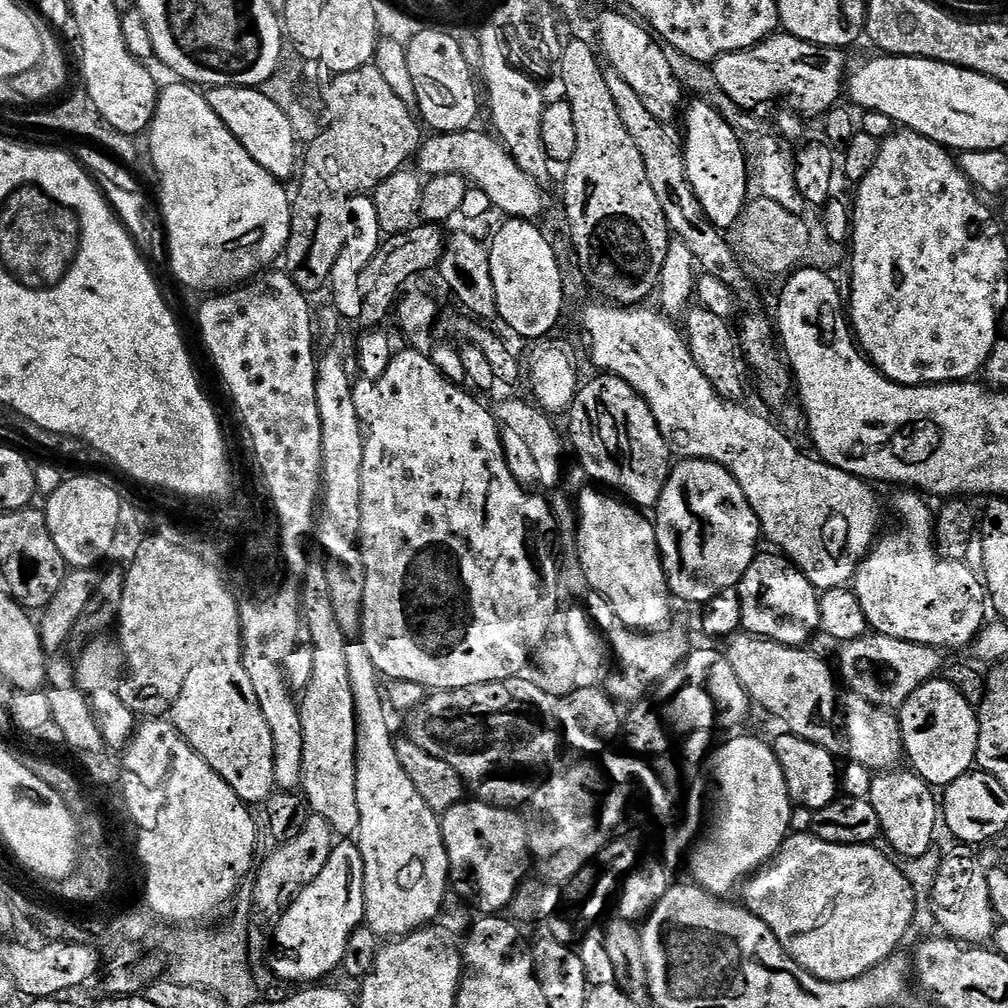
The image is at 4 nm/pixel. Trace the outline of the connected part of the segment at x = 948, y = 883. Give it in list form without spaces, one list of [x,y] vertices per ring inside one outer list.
[[[958,855],[945,857],[934,877],[933,916],[945,937],[966,946],[984,946],[995,937],[998,926],[990,902],[988,872],[974,859]]]

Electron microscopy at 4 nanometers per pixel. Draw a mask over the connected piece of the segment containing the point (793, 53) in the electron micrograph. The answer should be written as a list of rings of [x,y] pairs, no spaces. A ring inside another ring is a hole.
[[[774,34],[751,52],[720,56],[711,69],[722,94],[735,106],[752,110],[771,100],[785,100],[785,105],[801,118],[824,118],[841,103],[846,92],[844,56],[839,48],[819,48],[787,34]]]

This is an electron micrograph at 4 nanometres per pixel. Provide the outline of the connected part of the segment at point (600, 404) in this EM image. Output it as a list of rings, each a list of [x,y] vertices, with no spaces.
[[[615,378],[605,379],[605,384],[586,383],[579,389],[579,395],[570,408],[572,414],[572,444],[576,447],[576,456],[584,467],[584,472],[597,485],[611,490],[617,497],[623,498],[629,505],[640,510],[655,509],[664,492],[670,471],[670,449],[664,441],[664,435],[658,430],[658,422],[650,406],[629,384]]]

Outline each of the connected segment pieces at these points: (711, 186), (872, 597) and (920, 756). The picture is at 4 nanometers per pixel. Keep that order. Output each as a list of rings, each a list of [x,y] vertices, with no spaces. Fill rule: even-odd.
[[[693,99],[693,104],[683,109],[684,140],[682,151],[686,178],[702,204],[706,218],[718,229],[735,229],[741,223],[740,215],[749,203],[748,160],[744,157],[741,137],[715,112],[705,100]]]
[[[912,490],[901,491],[892,508],[900,519],[900,529],[889,540],[881,539],[861,561],[854,577],[854,591],[866,614],[869,629],[877,636],[889,636],[910,644],[924,644],[927,648],[964,648],[975,641],[985,627],[986,588],[981,577],[968,569],[967,563],[943,561],[936,553],[934,512],[928,509],[929,501]]]
[[[937,678],[928,684],[921,686],[901,708],[898,709],[900,721],[900,733],[904,739],[904,755],[911,771],[921,776],[929,786],[935,786],[943,790],[958,778],[967,776],[970,769],[976,763],[976,751],[978,750],[978,730],[980,718],[977,709],[968,705],[966,698],[954,690],[946,678]]]

